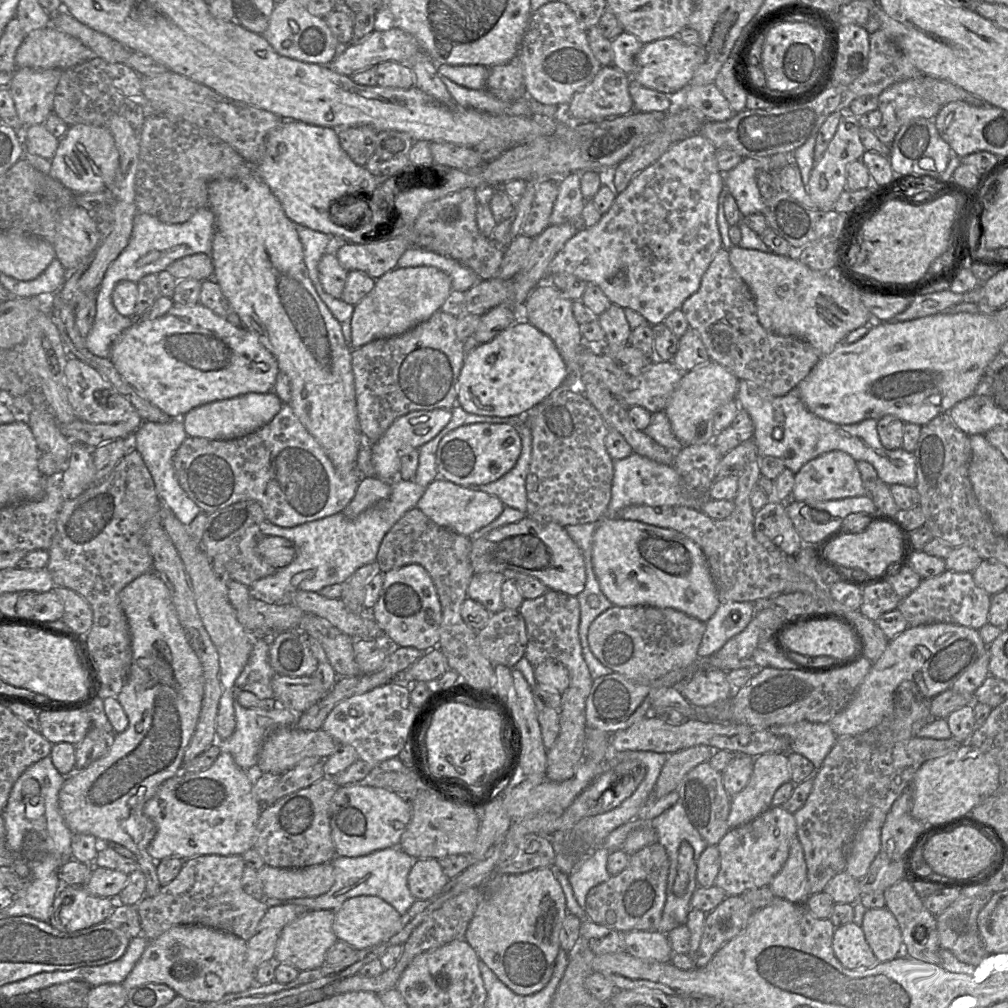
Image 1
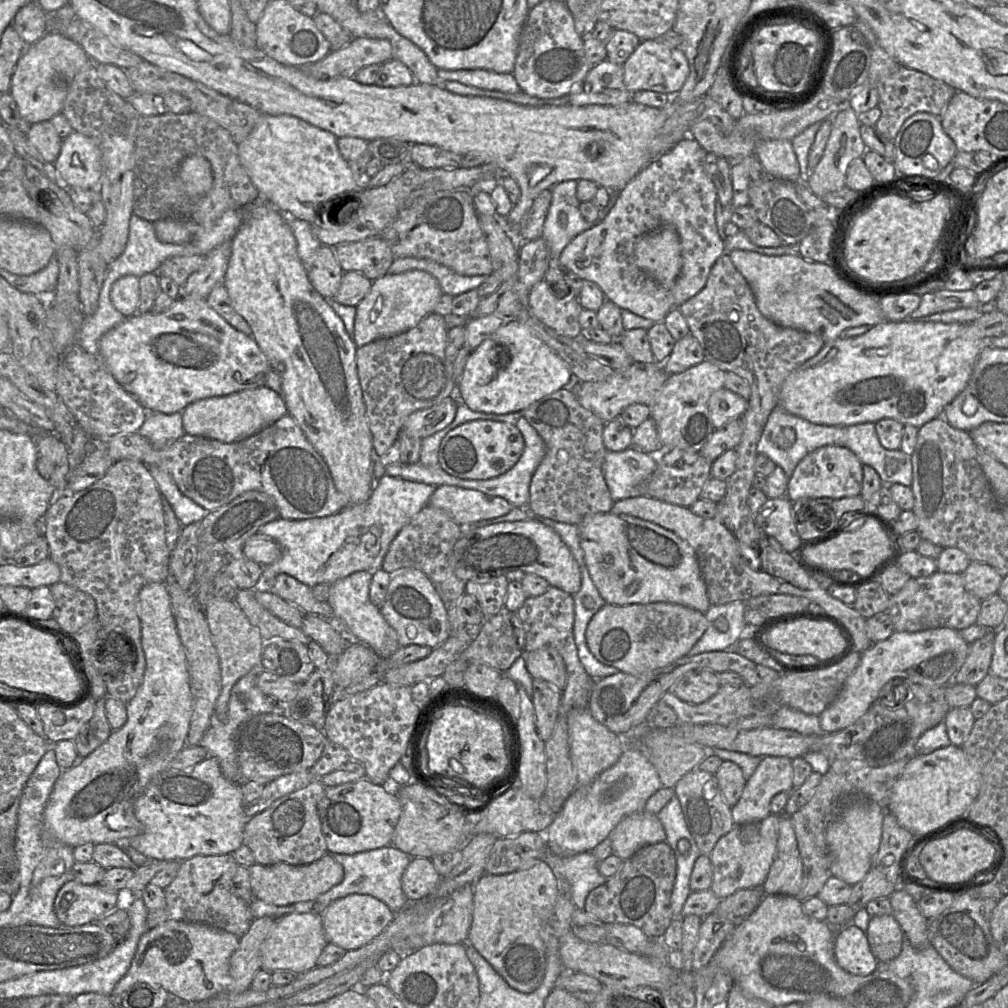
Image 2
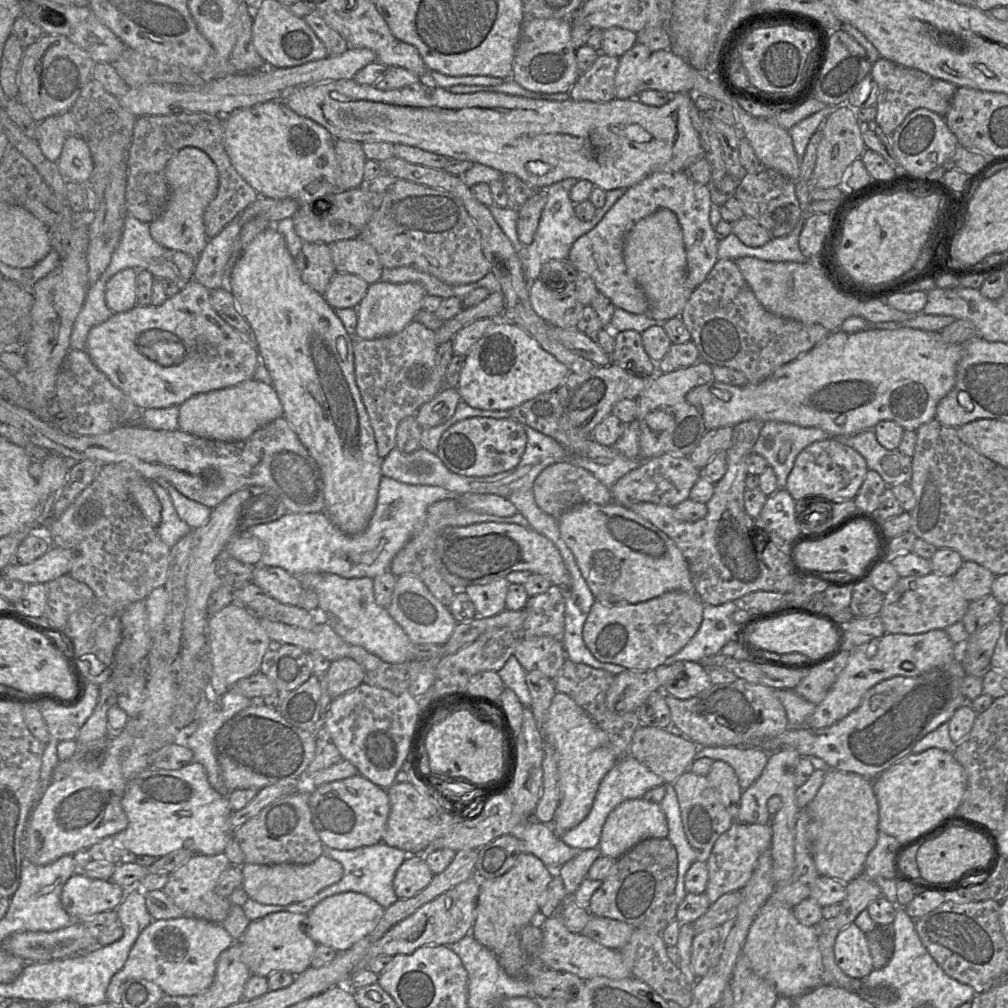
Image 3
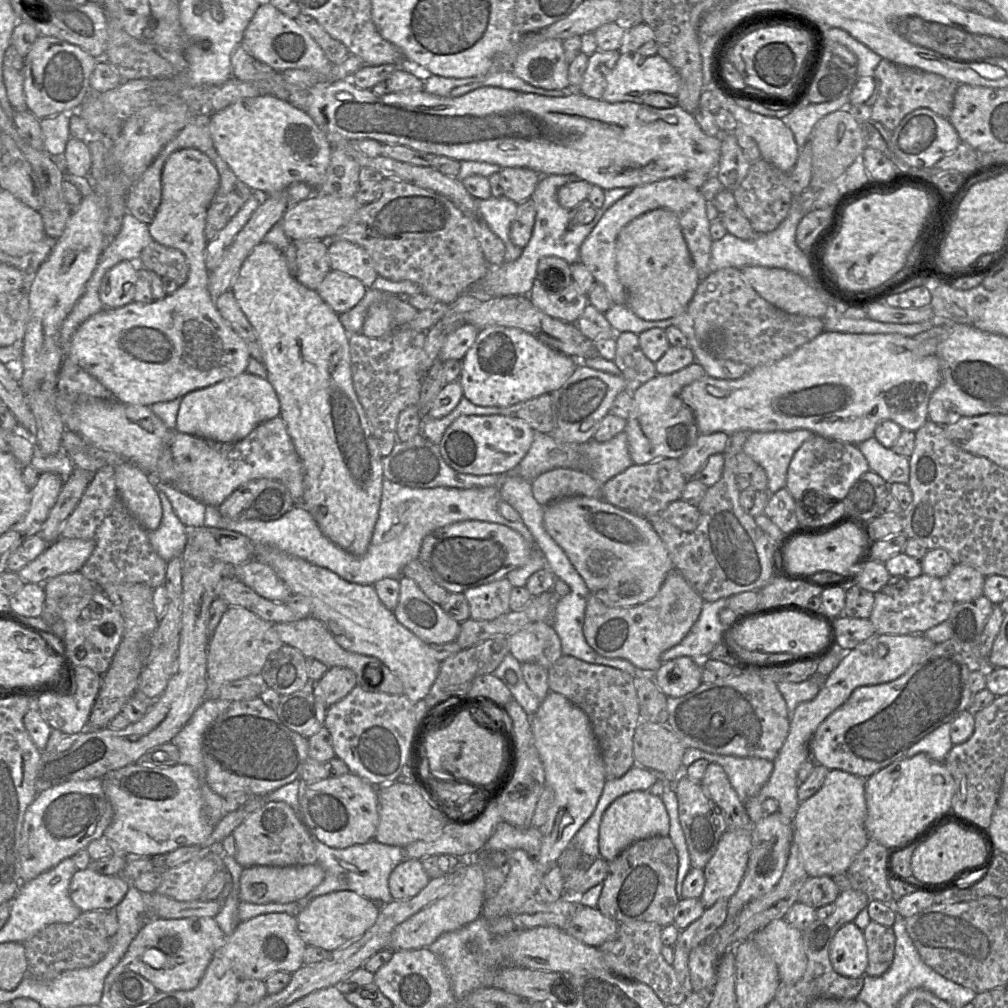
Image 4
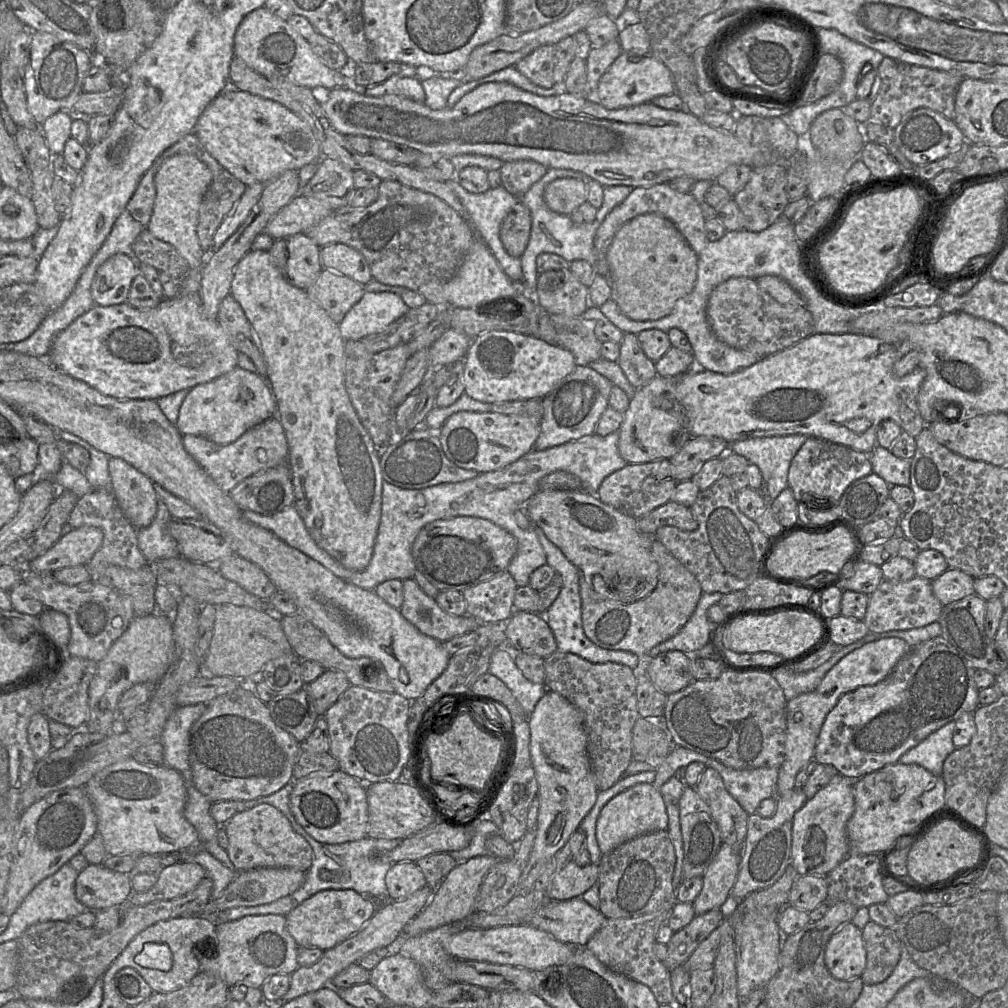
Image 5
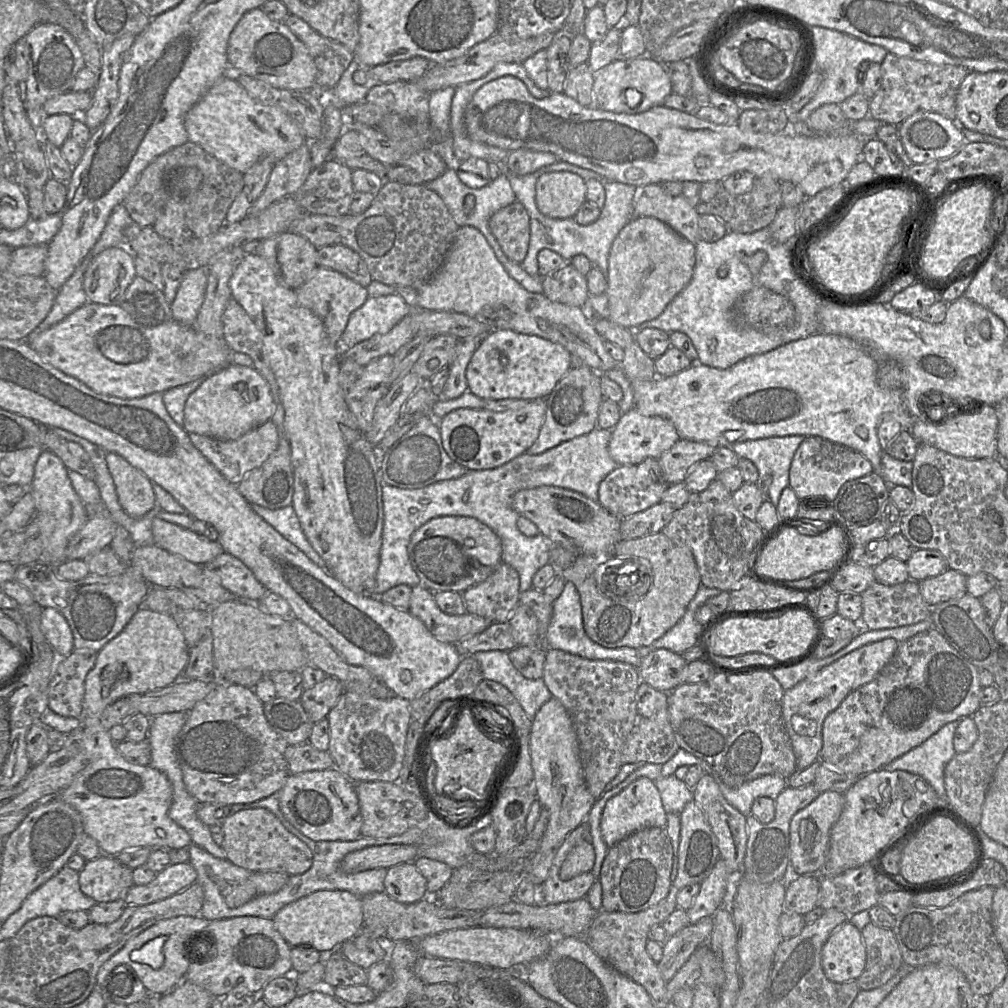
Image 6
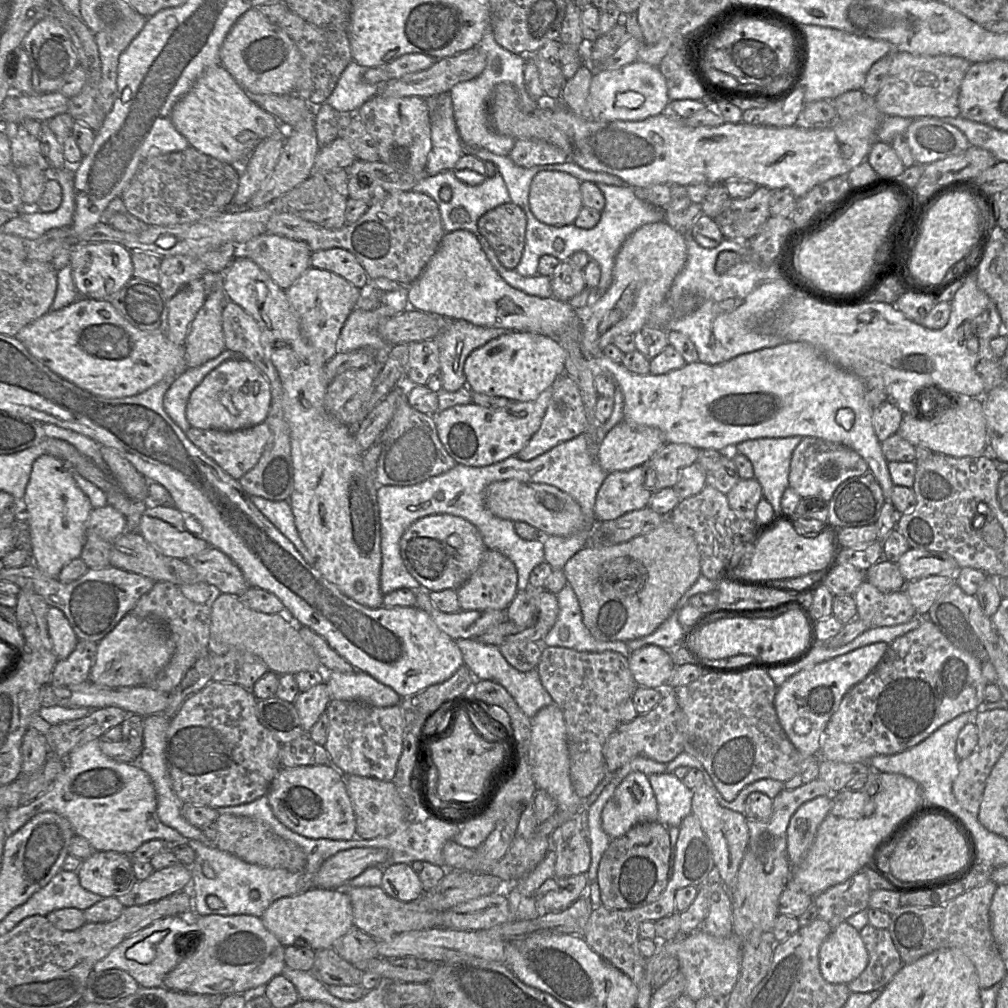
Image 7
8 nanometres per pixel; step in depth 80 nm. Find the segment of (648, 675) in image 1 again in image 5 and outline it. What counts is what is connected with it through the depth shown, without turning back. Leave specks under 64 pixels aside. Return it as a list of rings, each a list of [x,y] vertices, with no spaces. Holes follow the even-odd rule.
[[[654,535],[651,554],[659,567],[658,583],[646,599],[635,603],[607,599],[594,590],[591,578],[587,582],[580,573],[582,627],[587,638],[597,646],[608,650],[629,651],[647,658],[647,653],[653,647],[673,637],[695,611],[703,593],[696,577]]]

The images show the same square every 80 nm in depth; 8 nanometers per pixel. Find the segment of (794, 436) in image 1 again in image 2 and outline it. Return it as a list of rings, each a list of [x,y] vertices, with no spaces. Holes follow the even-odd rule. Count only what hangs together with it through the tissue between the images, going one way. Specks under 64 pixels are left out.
[[[777,405],[770,413],[757,444],[758,454],[771,458],[780,466],[788,478],[793,474],[798,463],[810,452],[825,445],[836,445],[848,448],[863,465],[871,466],[880,476],[884,485],[912,485],[912,458],[900,448],[884,448],[876,434],[875,423],[865,422],[849,426],[831,426],[809,422]],[[784,428],[783,434],[778,433]]]

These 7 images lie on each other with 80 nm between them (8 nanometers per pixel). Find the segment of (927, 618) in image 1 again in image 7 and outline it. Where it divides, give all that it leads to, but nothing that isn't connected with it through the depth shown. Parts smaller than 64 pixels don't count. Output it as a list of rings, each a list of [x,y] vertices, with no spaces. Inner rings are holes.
[[[863,581],[853,597],[857,617],[867,628],[907,623],[917,615],[904,590],[882,593],[868,581]]]

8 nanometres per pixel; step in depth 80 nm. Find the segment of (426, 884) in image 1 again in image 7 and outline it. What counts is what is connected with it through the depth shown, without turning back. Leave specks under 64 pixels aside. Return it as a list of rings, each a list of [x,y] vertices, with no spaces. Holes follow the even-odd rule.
[[[407,863],[384,866],[381,888],[403,902],[417,901],[424,893],[418,874]]]

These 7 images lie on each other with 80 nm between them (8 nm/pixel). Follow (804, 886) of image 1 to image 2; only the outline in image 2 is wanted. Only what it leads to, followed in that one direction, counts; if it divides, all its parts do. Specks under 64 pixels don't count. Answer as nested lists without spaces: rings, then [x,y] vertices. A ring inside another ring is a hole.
[[[781,815],[774,861],[763,885],[767,895],[796,897],[802,888],[803,864],[791,818]]]

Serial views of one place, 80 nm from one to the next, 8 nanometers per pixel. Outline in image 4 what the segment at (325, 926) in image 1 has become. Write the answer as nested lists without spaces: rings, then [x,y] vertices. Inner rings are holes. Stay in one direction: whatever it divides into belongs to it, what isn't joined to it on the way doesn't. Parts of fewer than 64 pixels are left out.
[[[274,912],[240,921],[217,953],[229,959],[232,969],[240,979],[265,980],[275,972],[292,974],[302,967],[306,947],[307,944],[297,932],[296,917]]]

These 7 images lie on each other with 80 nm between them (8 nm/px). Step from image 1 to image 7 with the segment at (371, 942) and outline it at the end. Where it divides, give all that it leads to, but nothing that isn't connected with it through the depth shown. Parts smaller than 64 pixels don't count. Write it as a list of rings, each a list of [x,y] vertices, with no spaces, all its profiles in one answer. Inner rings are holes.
[[[312,888],[295,896],[280,898],[267,908],[261,919],[285,947],[297,945],[315,951],[332,948],[337,939],[354,927],[350,897],[340,889]]]

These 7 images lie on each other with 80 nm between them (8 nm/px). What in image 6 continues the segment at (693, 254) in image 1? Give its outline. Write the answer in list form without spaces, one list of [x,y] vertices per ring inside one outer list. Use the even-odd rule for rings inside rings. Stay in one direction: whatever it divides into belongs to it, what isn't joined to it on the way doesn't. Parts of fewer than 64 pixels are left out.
[[[659,184],[635,188],[633,196],[634,215],[657,218],[690,243],[702,240],[699,234],[699,214],[683,195],[671,196]]]

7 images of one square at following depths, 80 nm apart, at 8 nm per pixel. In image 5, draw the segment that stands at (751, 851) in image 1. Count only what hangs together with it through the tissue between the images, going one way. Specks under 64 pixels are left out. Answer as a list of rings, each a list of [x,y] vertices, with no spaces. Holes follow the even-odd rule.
[[[722,842],[715,858],[702,876],[702,890],[692,903],[696,915],[727,907],[738,876],[740,857],[741,851]]]

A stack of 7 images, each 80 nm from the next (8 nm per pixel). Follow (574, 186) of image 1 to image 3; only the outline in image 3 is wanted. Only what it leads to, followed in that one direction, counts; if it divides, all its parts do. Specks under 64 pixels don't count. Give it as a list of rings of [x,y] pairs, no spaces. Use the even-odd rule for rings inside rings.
[[[567,178],[556,182],[547,188],[547,201],[542,210],[539,220],[538,228],[532,243],[525,246],[521,253],[522,269],[528,285],[539,277],[541,267],[549,260],[567,260],[572,244],[582,235],[594,228],[613,206],[617,199],[619,199],[627,188],[619,188],[606,191],[606,201],[602,208],[596,209],[594,217],[587,222],[579,220],[574,211],[575,204],[569,197],[570,189],[576,184],[578,180],[574,178]]]

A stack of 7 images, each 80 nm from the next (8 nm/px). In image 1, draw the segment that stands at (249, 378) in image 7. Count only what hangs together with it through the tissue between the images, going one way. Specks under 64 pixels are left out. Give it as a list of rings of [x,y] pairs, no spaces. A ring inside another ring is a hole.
[[[274,392],[248,393],[232,399],[211,402],[192,409],[181,419],[188,437],[231,440],[243,437],[270,422],[280,411],[282,401]]]

